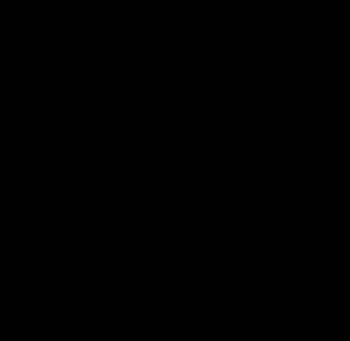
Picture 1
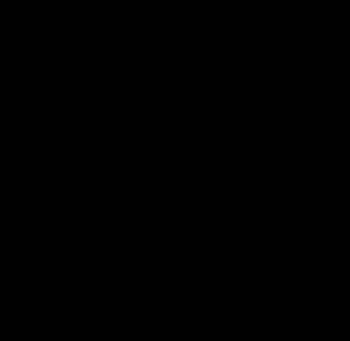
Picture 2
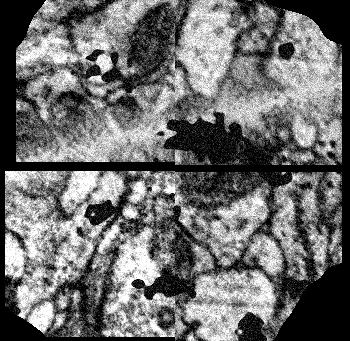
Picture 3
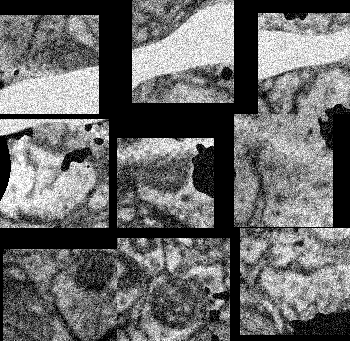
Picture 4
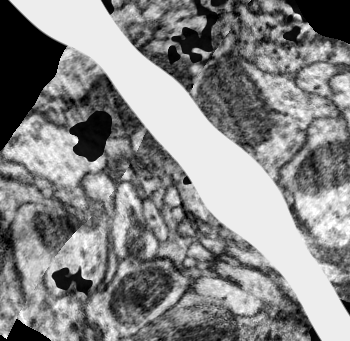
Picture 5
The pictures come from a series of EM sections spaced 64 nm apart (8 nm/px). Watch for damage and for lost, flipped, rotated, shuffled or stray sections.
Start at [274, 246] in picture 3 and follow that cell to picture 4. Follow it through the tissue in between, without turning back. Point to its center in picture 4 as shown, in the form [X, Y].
[280, 100]

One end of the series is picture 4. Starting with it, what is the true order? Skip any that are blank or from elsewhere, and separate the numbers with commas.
4, 5, 3

